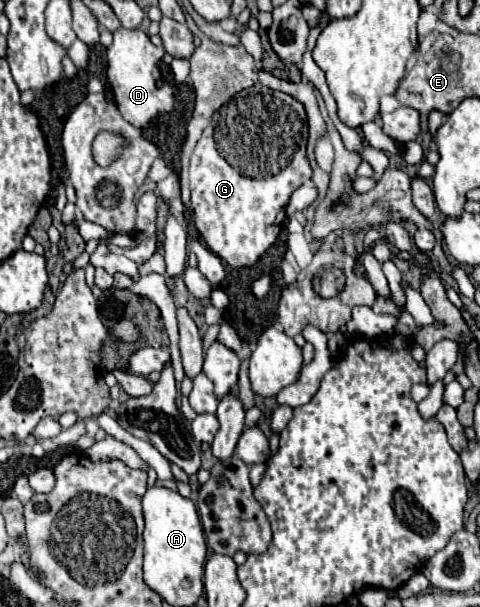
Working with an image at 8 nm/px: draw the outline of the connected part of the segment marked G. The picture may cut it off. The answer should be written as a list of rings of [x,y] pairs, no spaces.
[[[264,85],[236,93],[220,107],[194,145],[188,167],[194,225],[212,253],[230,267],[250,267],[278,239],[292,193],[310,181],[304,105]]]

